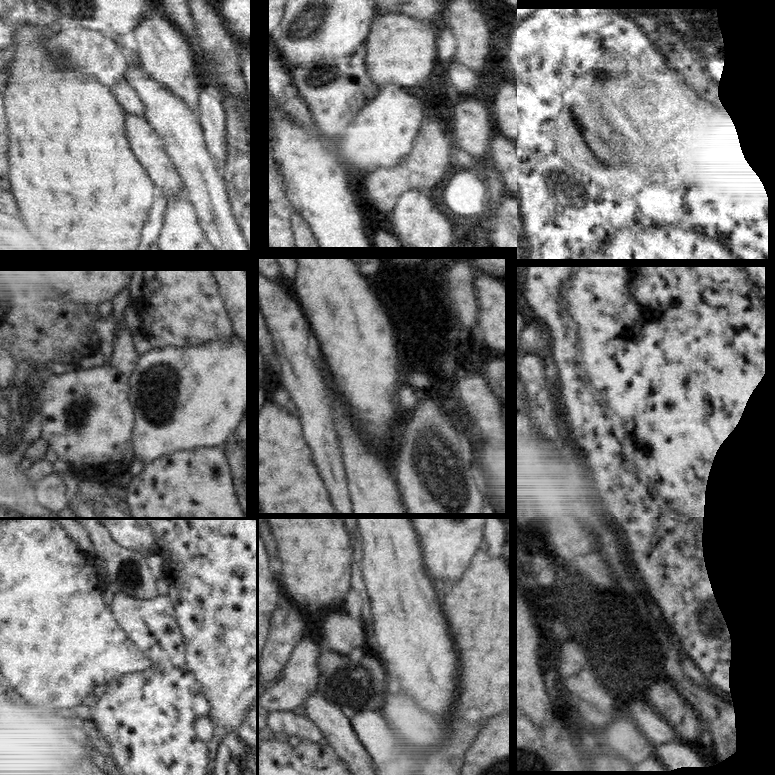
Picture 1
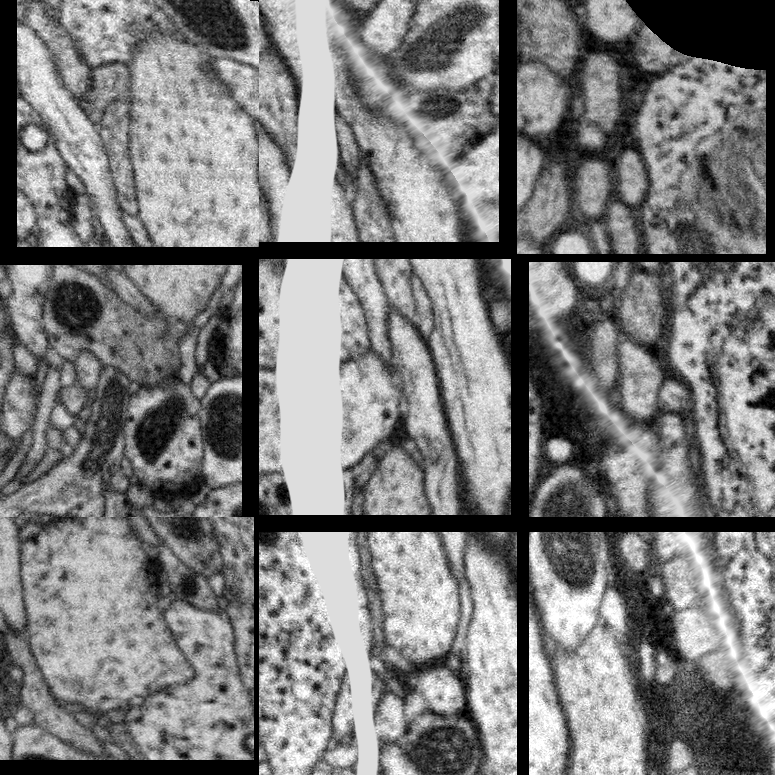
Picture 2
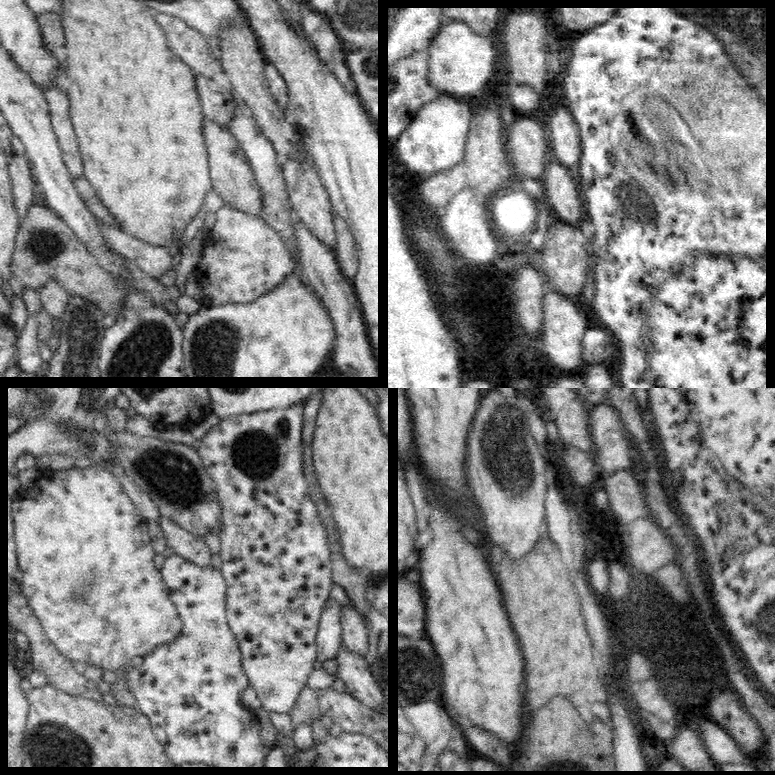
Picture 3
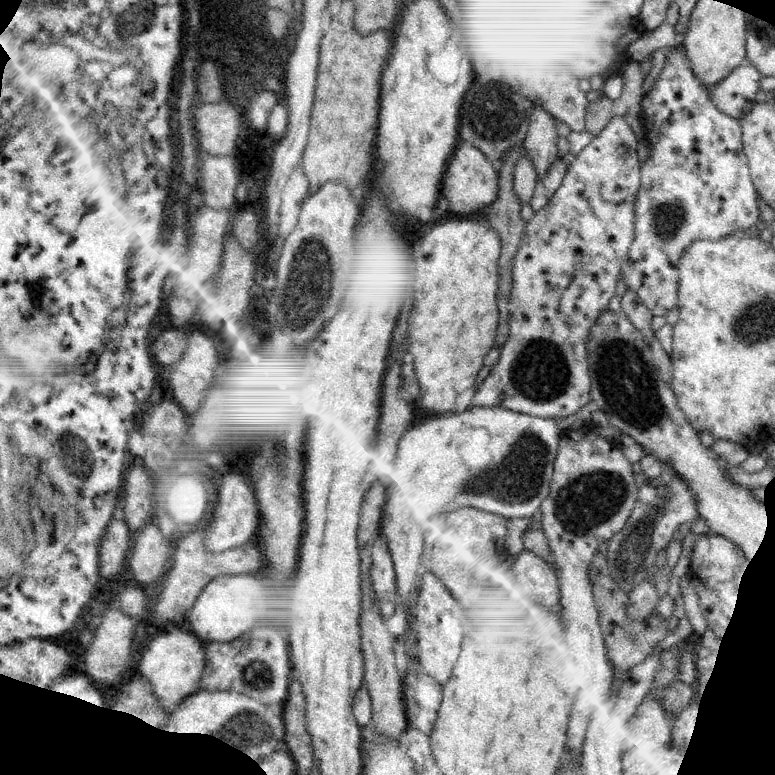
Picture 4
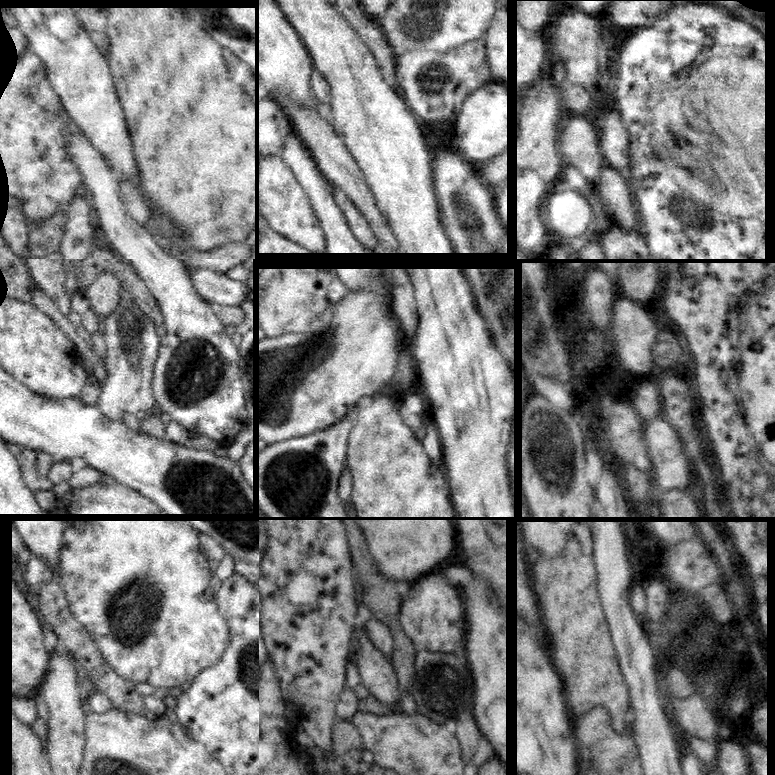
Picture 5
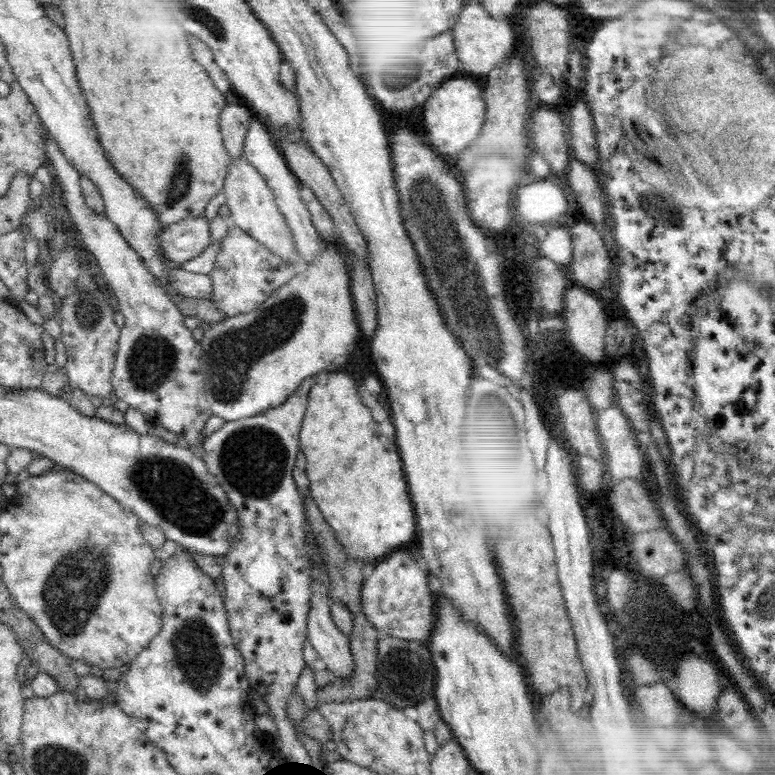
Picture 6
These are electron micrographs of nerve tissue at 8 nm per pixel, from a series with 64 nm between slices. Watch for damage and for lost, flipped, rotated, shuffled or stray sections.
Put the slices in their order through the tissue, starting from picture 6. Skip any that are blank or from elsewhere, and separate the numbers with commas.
6, 5, 4, 3, 2, 1

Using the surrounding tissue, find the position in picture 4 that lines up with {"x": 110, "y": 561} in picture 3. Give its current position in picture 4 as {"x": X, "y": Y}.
{"x": 719, "y": 334}

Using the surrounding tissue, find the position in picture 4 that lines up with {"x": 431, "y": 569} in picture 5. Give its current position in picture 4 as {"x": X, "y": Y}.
{"x": 448, "y": 227}

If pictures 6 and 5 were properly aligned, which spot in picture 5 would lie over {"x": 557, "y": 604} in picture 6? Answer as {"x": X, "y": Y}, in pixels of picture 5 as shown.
{"x": 598, "y": 618}

